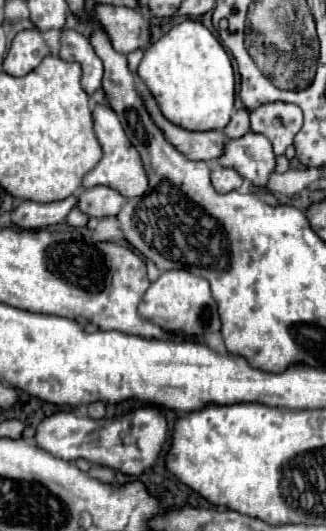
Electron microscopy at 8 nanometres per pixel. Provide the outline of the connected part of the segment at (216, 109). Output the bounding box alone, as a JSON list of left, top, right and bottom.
[138,21,234,131]

